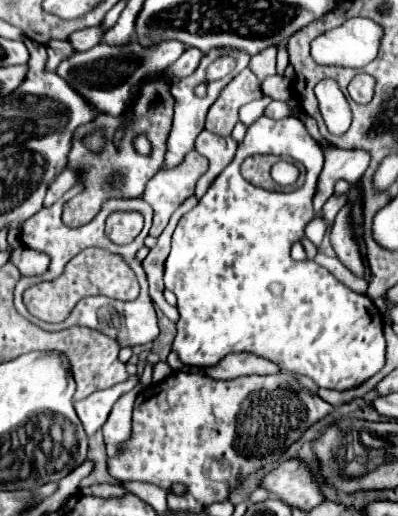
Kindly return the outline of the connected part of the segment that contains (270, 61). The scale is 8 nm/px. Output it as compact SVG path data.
M268 47L264 51L260 51L258 55L254 55L248 63L248 69L262 81L266 75L274 75L276 71L276 47Z

